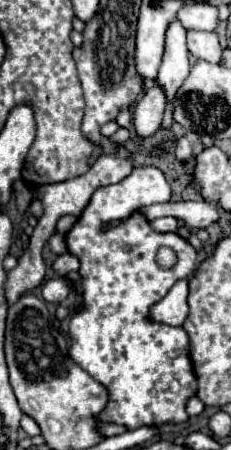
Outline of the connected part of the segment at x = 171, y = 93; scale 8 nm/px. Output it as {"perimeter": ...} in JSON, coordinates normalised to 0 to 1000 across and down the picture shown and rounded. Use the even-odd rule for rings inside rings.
{"perimeter":[[[758,47],[723,64],[714,122],[706,122],[688,167],[680,167],[680,189],[723,216],[723,238],[714,238],[706,278],[697,278],[714,287],[749,278],[749,220],[818,162],[827,162],[827,144],[818,144],[818,113],[801,100],[801,69],[784,51]]]}

